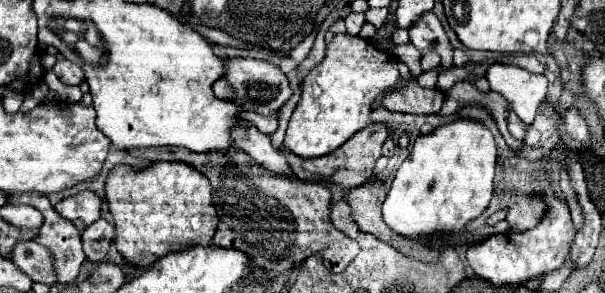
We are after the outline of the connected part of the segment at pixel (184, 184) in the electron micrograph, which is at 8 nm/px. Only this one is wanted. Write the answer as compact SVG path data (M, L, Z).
M155 162L151 168L137 172L121 164L121 166L115 166L115 170L109 174L105 192L107 192L105 198L115 224L115 244L127 264L149 268L159 258L171 252L187 250L191 246L211 246L211 238L217 230L219 218L211 198L211 184L195 168L181 162Z

